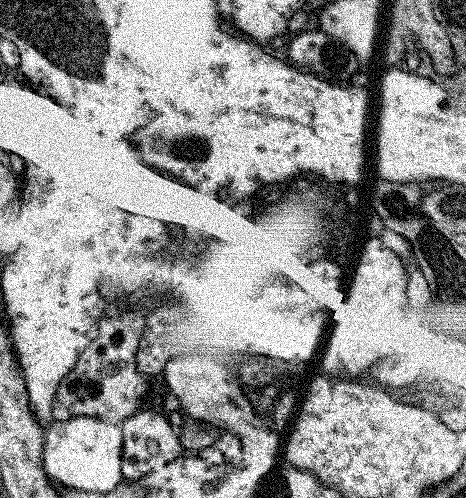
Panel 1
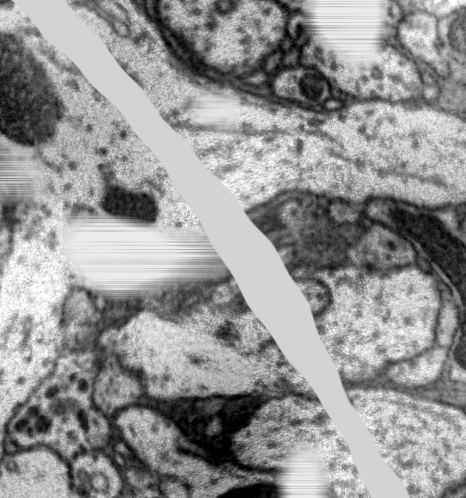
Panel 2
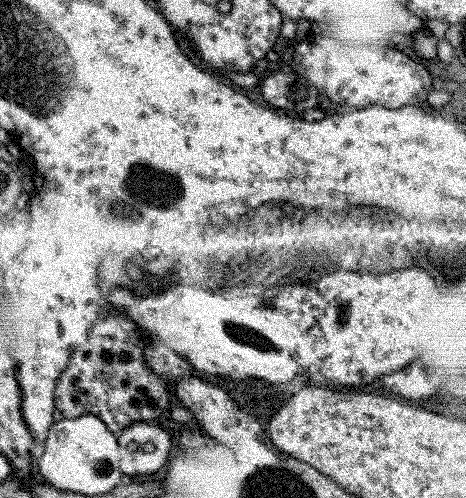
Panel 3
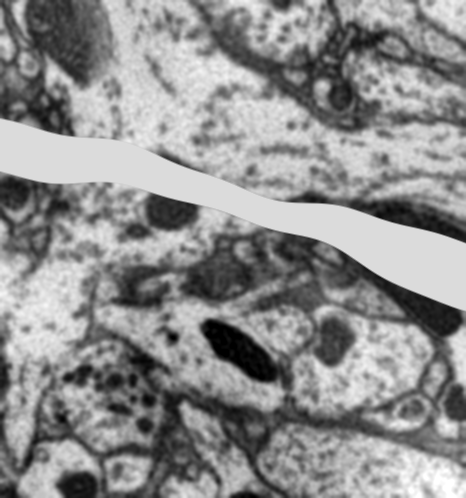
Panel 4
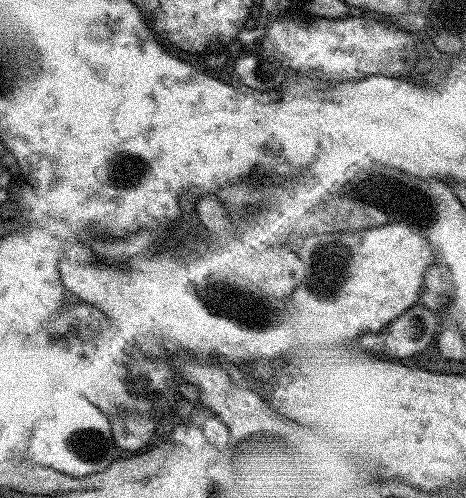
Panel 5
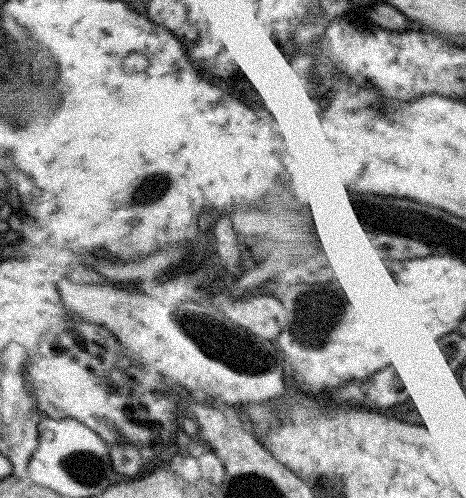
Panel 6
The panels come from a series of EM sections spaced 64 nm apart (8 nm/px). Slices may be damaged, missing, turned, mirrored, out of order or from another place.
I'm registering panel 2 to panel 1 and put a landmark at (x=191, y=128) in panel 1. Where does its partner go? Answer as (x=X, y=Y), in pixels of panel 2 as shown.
(x=141, y=187)

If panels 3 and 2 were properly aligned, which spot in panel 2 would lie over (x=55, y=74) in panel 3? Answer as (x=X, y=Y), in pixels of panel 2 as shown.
(x=35, y=98)

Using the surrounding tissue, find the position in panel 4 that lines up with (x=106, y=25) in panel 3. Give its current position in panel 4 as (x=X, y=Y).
(x=139, y=5)

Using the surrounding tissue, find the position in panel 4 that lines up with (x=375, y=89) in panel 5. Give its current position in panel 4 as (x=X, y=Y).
(x=442, y=132)

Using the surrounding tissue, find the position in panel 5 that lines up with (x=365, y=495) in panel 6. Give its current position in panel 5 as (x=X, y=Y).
(x=393, y=446)

